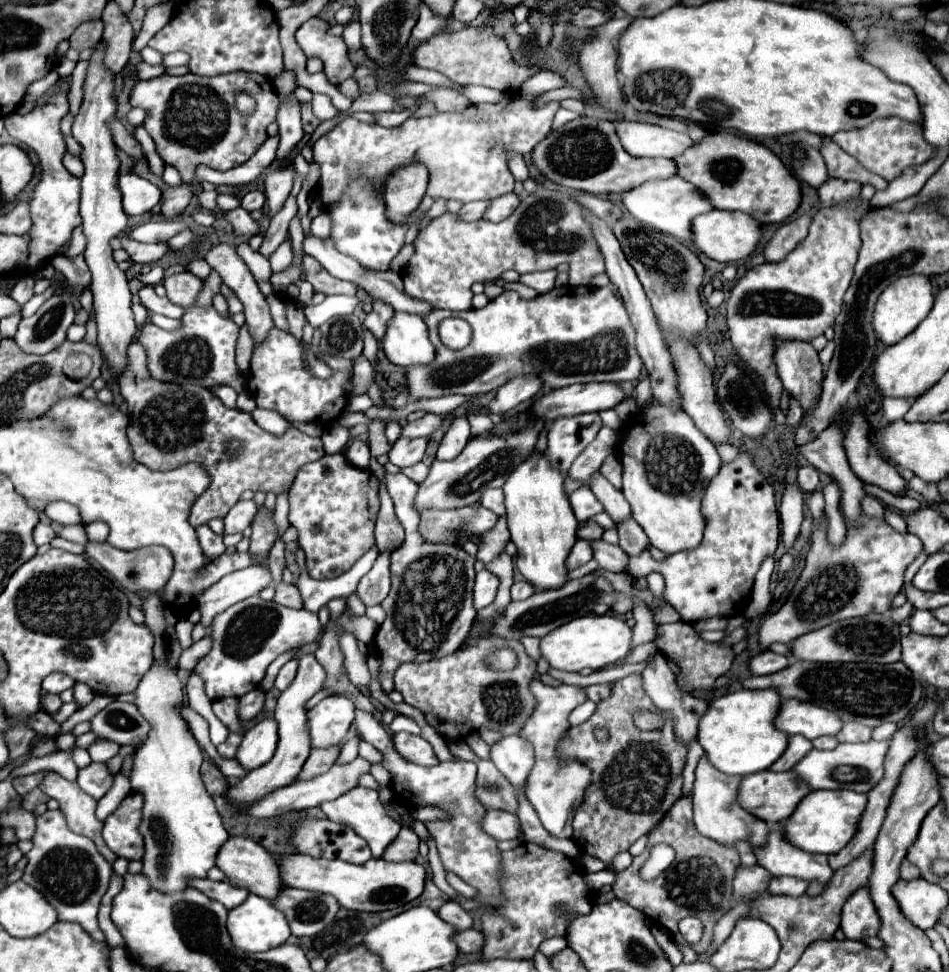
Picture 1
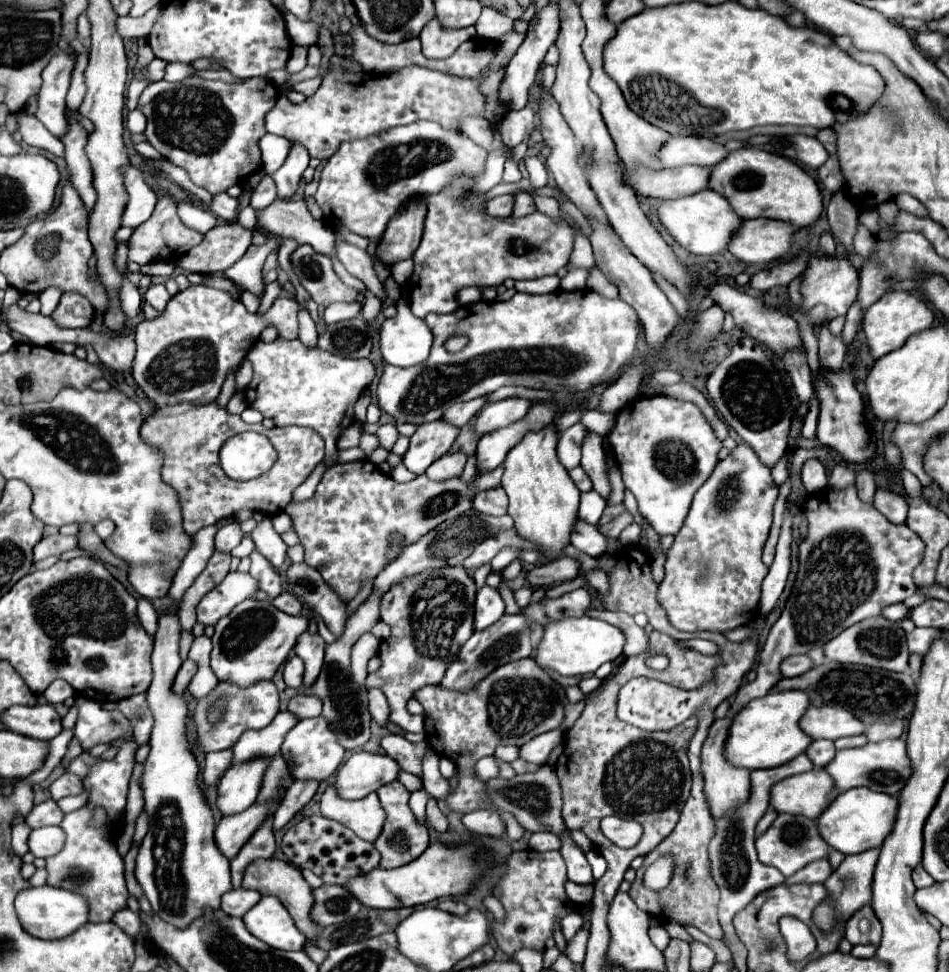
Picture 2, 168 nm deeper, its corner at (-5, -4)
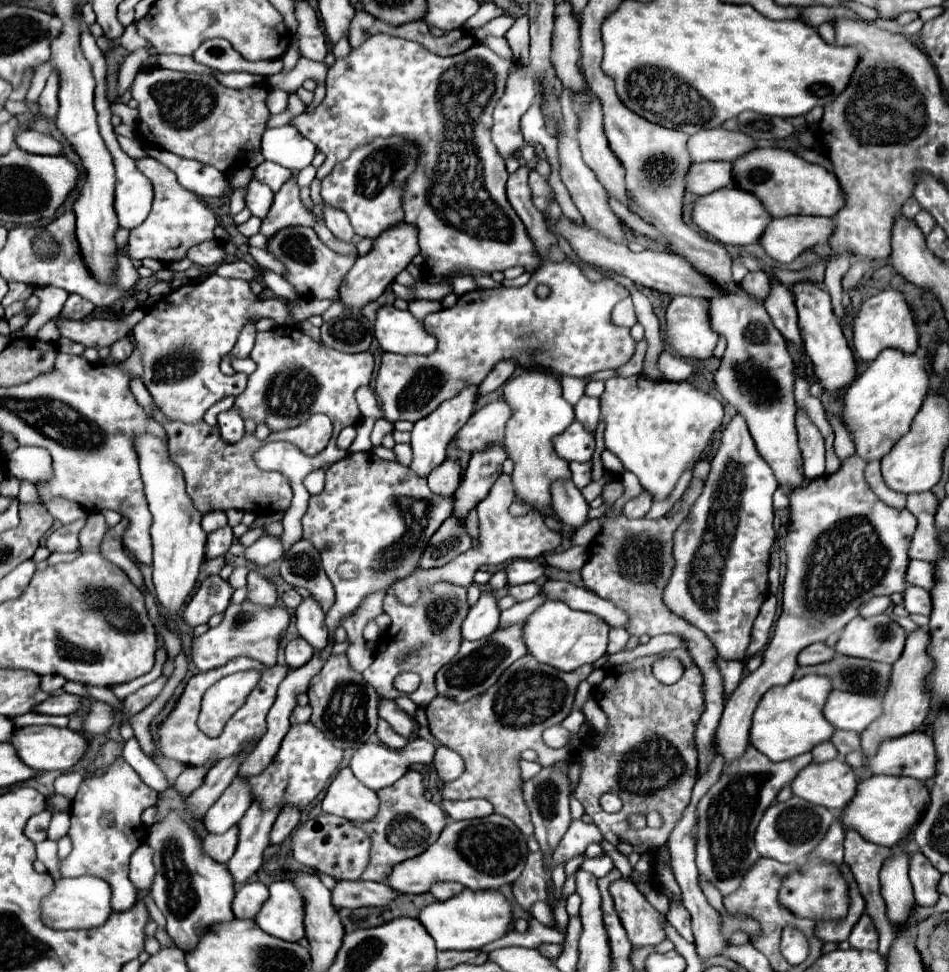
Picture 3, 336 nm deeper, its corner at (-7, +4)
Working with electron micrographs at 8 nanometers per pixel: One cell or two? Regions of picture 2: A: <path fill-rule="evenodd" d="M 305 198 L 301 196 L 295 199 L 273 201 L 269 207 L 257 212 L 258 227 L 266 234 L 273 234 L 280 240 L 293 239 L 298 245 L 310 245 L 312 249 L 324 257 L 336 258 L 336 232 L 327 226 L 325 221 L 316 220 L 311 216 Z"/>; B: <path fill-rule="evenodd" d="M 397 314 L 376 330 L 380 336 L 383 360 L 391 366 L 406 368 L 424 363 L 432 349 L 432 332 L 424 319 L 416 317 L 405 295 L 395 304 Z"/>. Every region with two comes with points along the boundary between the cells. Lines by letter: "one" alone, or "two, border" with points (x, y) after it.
A: one
B: one

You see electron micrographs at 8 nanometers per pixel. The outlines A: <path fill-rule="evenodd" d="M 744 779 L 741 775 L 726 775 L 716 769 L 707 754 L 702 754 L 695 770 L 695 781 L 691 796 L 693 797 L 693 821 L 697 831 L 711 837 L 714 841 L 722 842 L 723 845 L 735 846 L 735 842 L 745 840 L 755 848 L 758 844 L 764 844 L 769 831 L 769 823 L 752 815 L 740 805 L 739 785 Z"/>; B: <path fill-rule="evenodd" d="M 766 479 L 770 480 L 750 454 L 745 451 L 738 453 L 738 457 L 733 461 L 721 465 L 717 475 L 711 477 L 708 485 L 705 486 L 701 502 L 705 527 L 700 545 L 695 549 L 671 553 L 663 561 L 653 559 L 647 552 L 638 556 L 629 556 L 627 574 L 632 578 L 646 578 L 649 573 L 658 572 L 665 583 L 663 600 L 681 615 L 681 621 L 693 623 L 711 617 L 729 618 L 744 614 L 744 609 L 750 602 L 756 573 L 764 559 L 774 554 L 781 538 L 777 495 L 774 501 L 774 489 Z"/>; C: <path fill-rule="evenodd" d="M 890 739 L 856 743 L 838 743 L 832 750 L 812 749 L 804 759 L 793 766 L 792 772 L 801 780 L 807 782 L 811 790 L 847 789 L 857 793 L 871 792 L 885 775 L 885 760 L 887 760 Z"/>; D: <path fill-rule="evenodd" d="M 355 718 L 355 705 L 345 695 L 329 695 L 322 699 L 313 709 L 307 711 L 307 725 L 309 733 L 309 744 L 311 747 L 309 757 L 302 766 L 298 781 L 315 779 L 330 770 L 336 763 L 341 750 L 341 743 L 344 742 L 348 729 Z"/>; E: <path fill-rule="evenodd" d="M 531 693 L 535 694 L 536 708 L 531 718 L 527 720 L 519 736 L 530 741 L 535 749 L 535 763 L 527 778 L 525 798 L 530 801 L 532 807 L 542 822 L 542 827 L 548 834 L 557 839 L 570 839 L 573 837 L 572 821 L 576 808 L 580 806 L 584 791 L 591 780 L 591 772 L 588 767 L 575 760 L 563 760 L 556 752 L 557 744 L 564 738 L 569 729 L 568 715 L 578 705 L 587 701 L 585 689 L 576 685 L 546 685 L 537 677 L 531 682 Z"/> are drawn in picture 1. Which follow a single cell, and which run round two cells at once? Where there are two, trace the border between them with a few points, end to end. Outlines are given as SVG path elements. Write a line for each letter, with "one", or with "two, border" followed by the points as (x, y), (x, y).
A: one
B: one
C: one
D: two, border (340, 745), (336, 744), (328, 748), (311, 748)
E: one

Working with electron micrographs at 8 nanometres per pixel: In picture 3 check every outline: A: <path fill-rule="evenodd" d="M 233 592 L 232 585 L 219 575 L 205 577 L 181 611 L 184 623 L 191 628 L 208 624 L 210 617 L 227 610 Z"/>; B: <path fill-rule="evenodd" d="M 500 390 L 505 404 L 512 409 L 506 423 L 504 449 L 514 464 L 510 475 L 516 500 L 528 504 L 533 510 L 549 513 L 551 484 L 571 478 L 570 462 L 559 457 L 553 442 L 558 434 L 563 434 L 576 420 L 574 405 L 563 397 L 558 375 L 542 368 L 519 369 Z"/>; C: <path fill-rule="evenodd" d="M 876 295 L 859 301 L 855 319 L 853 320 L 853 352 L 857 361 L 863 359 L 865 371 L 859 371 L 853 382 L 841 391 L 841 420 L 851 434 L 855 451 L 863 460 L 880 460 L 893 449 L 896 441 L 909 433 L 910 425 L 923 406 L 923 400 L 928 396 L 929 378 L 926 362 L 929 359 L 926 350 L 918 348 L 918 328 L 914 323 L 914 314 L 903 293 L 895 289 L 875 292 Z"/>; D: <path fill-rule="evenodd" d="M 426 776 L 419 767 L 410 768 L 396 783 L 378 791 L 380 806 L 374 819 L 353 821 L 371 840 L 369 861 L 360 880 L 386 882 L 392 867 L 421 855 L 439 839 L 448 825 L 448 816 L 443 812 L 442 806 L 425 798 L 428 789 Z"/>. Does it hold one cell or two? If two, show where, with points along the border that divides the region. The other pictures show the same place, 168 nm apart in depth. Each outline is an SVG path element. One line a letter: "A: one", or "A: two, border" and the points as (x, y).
A: one
B: one
C: two, border (917, 347), (916, 351), (911, 353), (903, 352), (896, 348), (885, 348), (866, 364)
D: one

